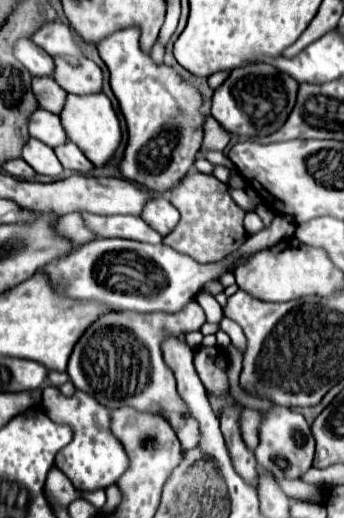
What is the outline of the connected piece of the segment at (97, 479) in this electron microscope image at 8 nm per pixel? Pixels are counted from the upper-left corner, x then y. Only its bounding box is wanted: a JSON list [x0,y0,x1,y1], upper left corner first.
[42,385,128,491]

